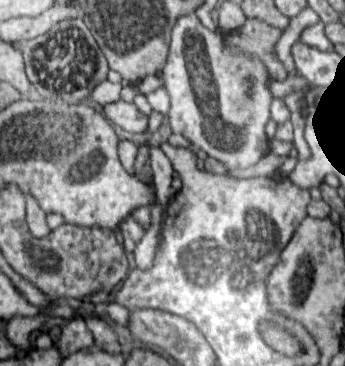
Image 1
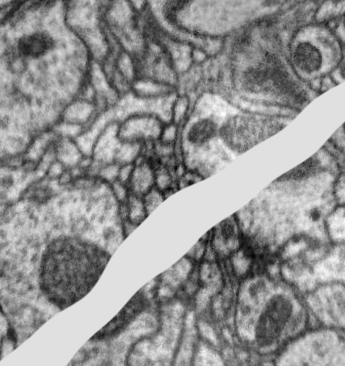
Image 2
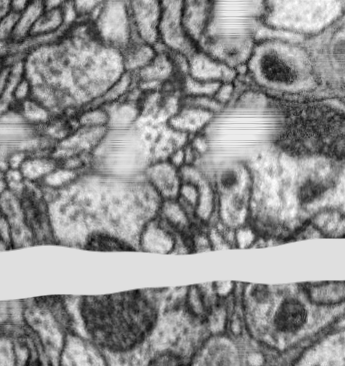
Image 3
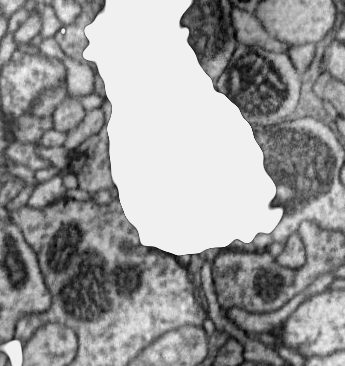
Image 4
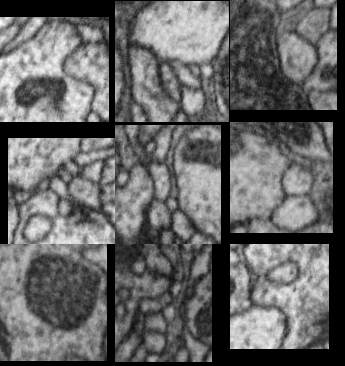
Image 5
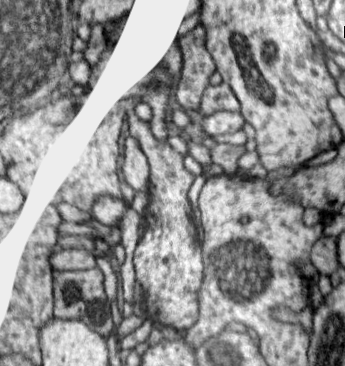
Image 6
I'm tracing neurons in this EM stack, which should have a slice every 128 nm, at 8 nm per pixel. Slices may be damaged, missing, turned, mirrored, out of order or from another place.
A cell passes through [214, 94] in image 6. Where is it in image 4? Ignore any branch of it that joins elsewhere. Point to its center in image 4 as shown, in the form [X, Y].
[52, 138]

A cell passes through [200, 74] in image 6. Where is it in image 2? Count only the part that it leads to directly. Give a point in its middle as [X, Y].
[83, 15]

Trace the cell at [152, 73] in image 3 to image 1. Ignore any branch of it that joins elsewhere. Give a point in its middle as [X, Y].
[257, 37]

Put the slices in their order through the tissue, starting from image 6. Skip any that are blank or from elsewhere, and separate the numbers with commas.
6, 5, 2, 3, 4, 1

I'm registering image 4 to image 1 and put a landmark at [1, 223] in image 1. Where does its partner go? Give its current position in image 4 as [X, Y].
[324, 246]

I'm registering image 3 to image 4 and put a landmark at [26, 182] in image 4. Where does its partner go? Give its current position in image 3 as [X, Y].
[54, 158]

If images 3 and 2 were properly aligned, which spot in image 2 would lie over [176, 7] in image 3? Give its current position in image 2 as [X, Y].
[135, 4]

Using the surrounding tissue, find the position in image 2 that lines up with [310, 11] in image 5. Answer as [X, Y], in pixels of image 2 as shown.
[328, 6]

